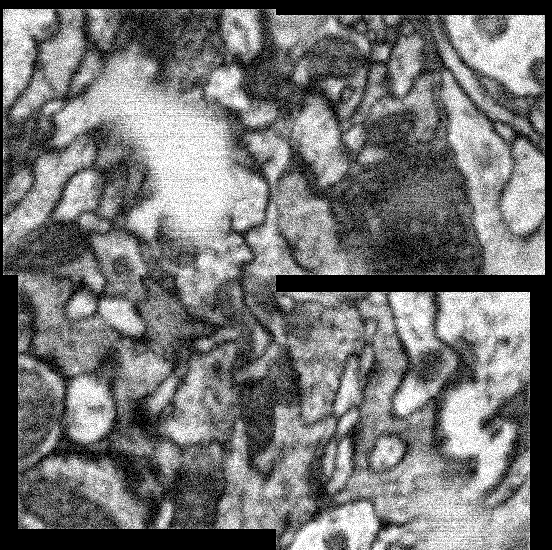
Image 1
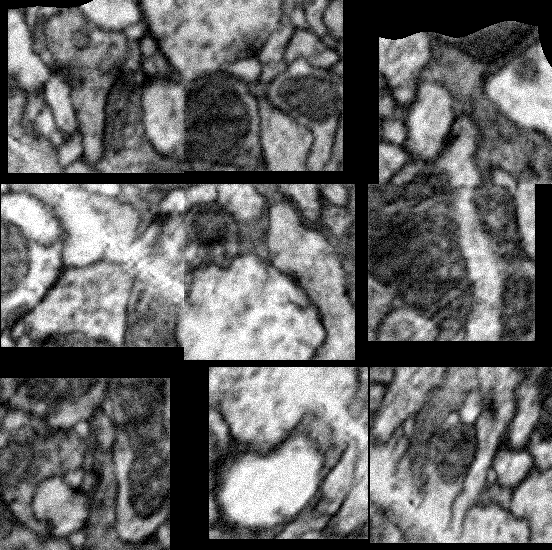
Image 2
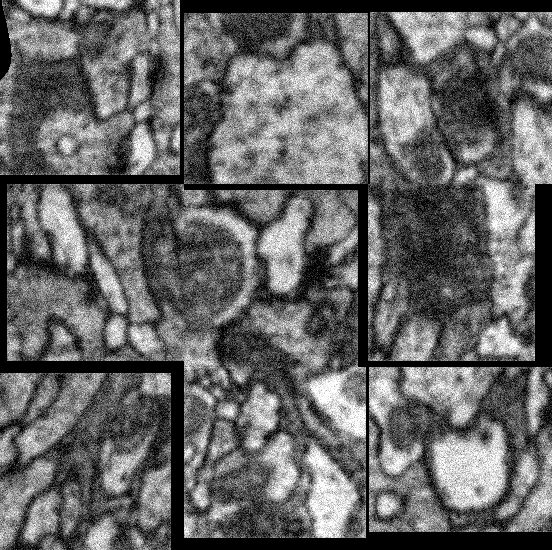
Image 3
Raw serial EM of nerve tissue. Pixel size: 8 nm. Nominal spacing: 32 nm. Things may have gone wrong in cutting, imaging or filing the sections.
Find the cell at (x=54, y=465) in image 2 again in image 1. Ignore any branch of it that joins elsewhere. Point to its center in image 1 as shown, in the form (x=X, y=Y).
(x=319, y=337)

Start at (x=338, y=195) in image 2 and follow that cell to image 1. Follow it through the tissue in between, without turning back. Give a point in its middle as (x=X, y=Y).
(x=354, y=137)

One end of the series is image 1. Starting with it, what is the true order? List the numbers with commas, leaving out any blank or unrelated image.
1, 3, 2

